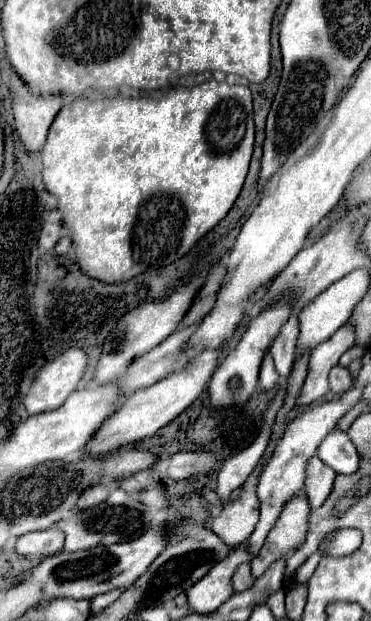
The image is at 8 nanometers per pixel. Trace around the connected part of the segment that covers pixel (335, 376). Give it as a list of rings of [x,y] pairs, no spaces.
[[[335,366],[335,368],[331,370],[331,374],[329,374],[329,386],[331,386],[331,392],[333,392],[333,394],[343,394],[343,392],[347,392],[347,390],[351,388],[351,384],[353,384],[353,380],[351,380],[351,374],[349,374],[347,368]]]

